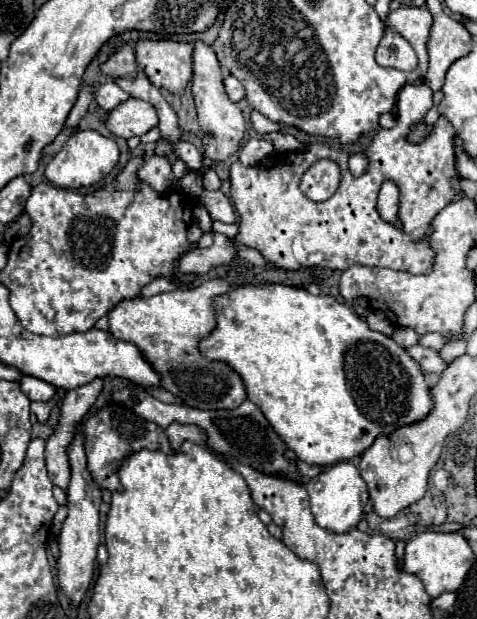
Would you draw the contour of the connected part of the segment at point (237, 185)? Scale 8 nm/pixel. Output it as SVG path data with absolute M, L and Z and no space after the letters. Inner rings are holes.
M406 84L398 94L396 126L378 130L364 150L370 164L362 176L354 176L348 170L348 152L332 148L326 142L312 142L304 152L274 152L256 166L244 166L236 160L230 166L230 200L240 214L240 232L234 240L256 248L266 262L286 270L310 266L346 270L354 264L364 264L412 274L428 272L428 268L432 268L432 248L424 244L424 236L428 236L428 228L432 228L432 216L448 206L460 192L454 128L448 118L438 118L426 142L410 144L406 140L410 126L422 122L432 106L432 90L426 84ZM322 158L340 164L342 182L332 198L312 202L300 192L300 178L310 164ZM384 180L392 180L400 190L398 218L402 228L382 220L378 214L378 192Z

